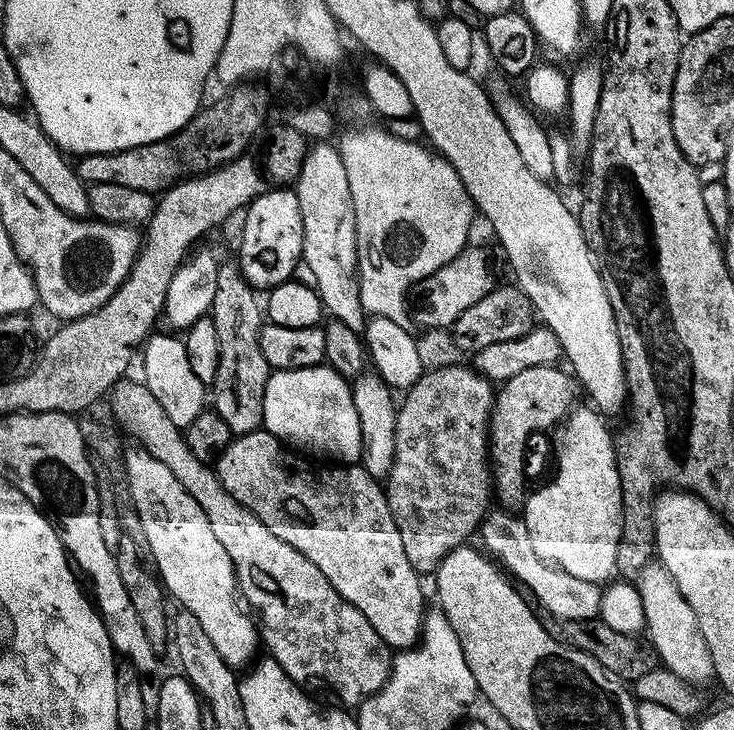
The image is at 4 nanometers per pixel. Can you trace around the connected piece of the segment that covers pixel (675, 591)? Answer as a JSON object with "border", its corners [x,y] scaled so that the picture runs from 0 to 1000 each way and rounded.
{"border":[[[890,770],[873,781],[869,804],[875,819],[880,877],[898,908],[911,915],[924,929],[937,937],[955,940],[974,927],[973,901],[967,901],[967,885],[962,874],[956,874],[956,863],[951,858],[948,838],[940,836],[940,825],[929,819],[926,801],[903,771]]]}

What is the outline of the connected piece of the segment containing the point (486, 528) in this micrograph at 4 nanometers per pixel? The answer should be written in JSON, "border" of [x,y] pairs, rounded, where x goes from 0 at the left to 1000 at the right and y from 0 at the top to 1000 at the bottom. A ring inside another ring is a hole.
{"border":[[[692,699],[666,700],[651,725],[651,734],[659,738],[658,749],[674,763],[680,777],[704,801],[713,803],[717,811],[719,804],[718,815],[732,829],[736,826],[755,848],[778,852],[809,849],[816,845],[819,801],[798,797],[793,792],[782,792],[782,786],[771,786],[771,781],[733,764],[733,759],[728,759],[728,742],[722,742],[722,726],[717,726],[717,715],[707,705]]]}

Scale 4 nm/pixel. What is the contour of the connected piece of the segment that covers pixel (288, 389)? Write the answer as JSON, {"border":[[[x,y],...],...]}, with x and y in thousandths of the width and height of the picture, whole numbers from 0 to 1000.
{"border":[[[446,497],[411,507],[372,508],[362,523],[358,585],[410,621],[448,625],[448,632],[463,636],[489,632],[496,618],[480,526]]]}

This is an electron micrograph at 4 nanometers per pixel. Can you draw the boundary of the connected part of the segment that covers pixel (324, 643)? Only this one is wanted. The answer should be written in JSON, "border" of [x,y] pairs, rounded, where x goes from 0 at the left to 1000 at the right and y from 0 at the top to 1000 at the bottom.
{"border":[[[180,519],[165,521],[150,538],[157,579],[170,593],[174,590],[189,612],[215,627],[248,660],[253,677],[275,693],[297,742],[313,759],[326,815],[357,856],[358,886],[371,885],[364,895],[376,893],[398,927],[429,922],[443,930],[459,958],[474,970],[489,968],[495,959],[511,953],[534,922],[535,889],[515,874],[515,863],[499,852],[489,836],[482,836],[471,819],[458,812],[455,803],[444,797],[444,786],[417,759],[406,759],[395,742],[373,737],[341,697],[331,696],[301,666],[293,645],[259,622],[248,588],[232,578],[226,562],[221,562],[221,551],[204,540],[200,526]]]}

